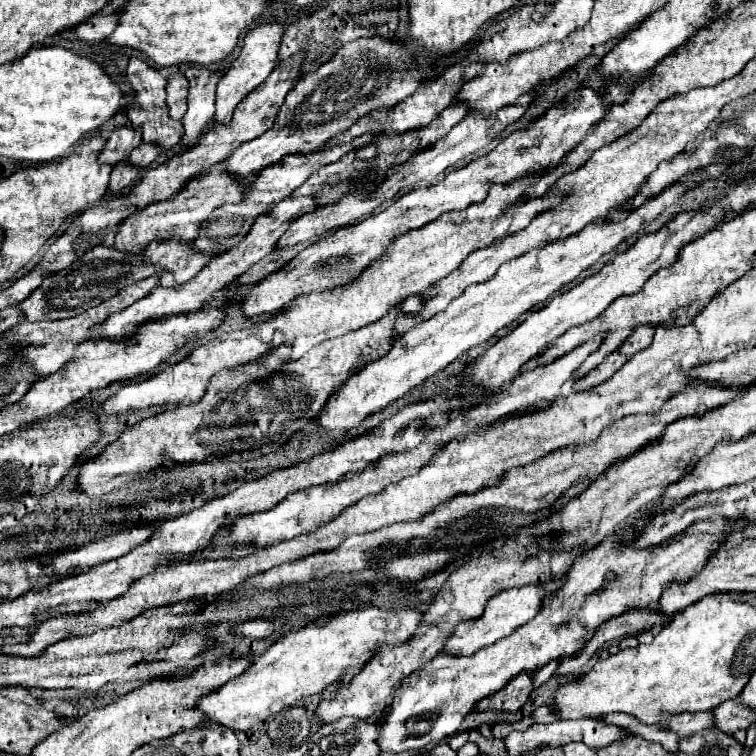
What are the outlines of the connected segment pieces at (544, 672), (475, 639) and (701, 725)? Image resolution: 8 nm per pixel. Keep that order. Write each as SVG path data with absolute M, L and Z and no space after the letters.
M554 660L554 662L550 662L550 664L546 664L544 668L540 668L538 672L536 672L536 676L534 676L534 686L538 688L540 684L544 684L554 672L556 672L556 668L558 668L558 664L560 664L560 660Z
M530 584L530 586L522 586L522 588L508 588L500 594L496 594L494 598L488 600L488 606L484 610L484 614L476 620L466 620L462 624L458 624L458 628L454 628L454 632L450 632L442 652L444 654L462 654L462 656L470 656L474 652L478 652L480 648L484 646L490 646L494 642L498 642L500 638L506 638L510 636L516 628L520 628L522 624L530 622L536 612L540 610L542 606L542 600L544 600L544 592L542 588L538 588L536 584Z
M694 712L694 714L678 714L672 716L670 722L670 732L676 732L678 736L690 736L694 732L702 732L702 730L712 730L716 728L714 724L714 714L712 712Z

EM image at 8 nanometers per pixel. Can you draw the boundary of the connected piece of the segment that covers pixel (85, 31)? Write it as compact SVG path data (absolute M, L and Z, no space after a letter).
M98 12L92 18L88 18L86 22L76 26L76 34L80 40L86 42L100 42L104 38L108 38L114 28L118 26L118 14L108 14L108 12Z

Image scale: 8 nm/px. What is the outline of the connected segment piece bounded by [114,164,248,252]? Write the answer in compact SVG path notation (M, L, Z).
M216 164L214 168L192 178L180 192L176 192L172 196L172 200L156 202L156 204L148 206L146 210L130 216L124 224L120 224L116 230L114 246L122 252L142 252L146 248L146 244L150 244L154 240L154 234L156 234L156 240L172 238L172 236L178 236L182 242L196 240L198 228L208 218L208 214L212 210L220 208L222 204L238 204L242 198L242 188L246 188L246 184L248 184L246 180L238 180L238 178L230 176L226 172L226 166Z

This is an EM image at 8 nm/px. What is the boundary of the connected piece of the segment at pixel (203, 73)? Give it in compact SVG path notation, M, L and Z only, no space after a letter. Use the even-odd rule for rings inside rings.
M188 68L184 72L190 94L188 94L188 112L182 118L184 124L184 144L192 144L200 138L202 130L212 122L214 118L214 96L216 96L216 84L224 76L222 70L206 70L206 68Z

